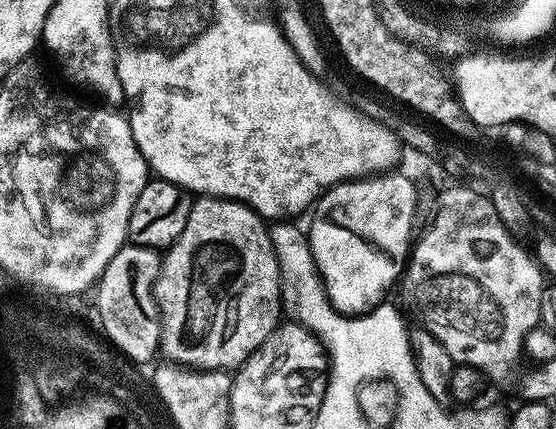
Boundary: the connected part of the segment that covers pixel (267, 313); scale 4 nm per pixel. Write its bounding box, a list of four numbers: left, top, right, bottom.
[161,196,284,371]

